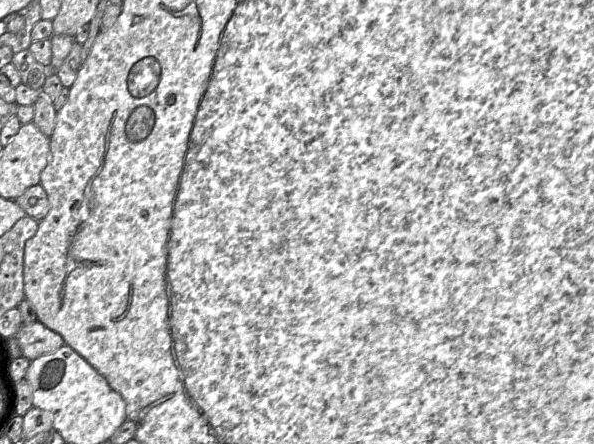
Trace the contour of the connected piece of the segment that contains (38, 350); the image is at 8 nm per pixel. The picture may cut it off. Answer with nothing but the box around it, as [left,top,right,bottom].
[16,320,65,361]

